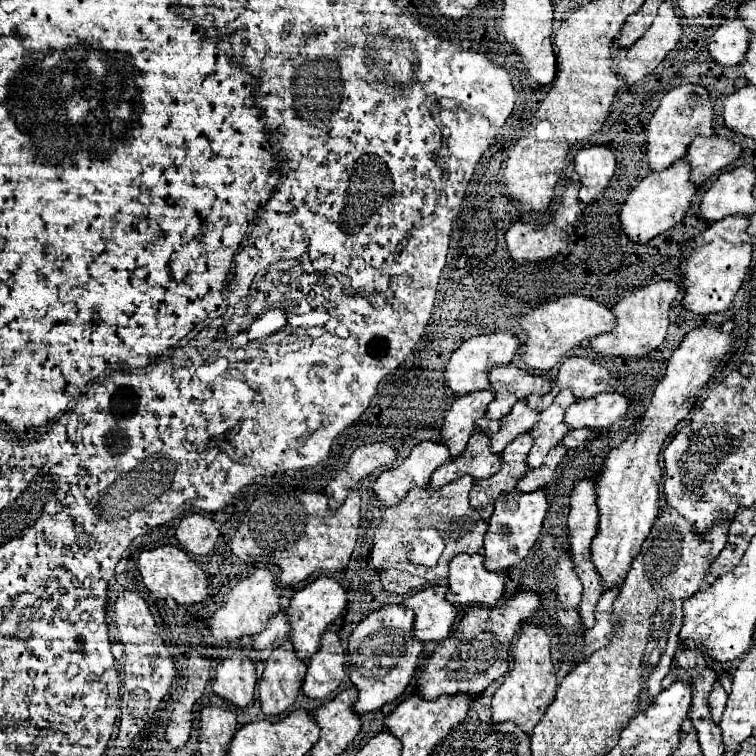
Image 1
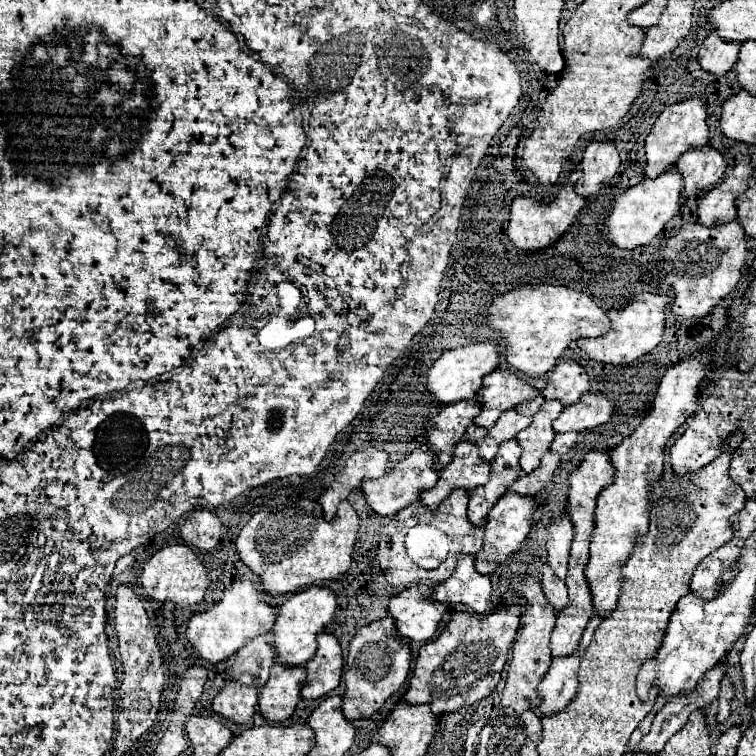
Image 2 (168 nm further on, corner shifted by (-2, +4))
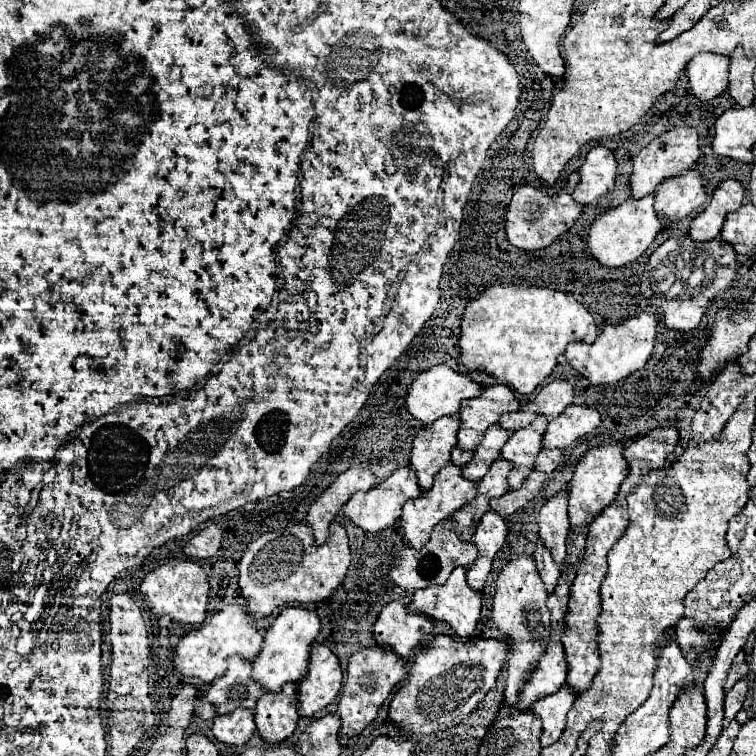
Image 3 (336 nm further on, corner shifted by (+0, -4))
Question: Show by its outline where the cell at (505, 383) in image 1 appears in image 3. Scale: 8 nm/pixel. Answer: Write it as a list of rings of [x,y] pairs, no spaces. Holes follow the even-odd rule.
[[[492,385],[482,391],[480,397],[462,401],[460,407],[460,431],[458,431],[458,447],[476,449],[478,441],[482,441],[486,429],[500,419],[504,411],[518,411],[520,401],[514,391],[506,385]]]

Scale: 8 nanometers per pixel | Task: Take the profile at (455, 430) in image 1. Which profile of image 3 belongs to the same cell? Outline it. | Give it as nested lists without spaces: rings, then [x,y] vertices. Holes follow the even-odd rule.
[[[440,417],[432,425],[426,425],[414,439],[410,467],[416,469],[422,489],[430,489],[434,475],[450,461],[450,453],[456,447],[458,417]]]

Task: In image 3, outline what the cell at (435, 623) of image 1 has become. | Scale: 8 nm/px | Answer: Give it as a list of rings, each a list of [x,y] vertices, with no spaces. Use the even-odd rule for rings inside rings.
[[[404,601],[388,603],[374,623],[374,637],[380,645],[390,645],[400,657],[408,657],[434,629],[430,617],[410,611]]]

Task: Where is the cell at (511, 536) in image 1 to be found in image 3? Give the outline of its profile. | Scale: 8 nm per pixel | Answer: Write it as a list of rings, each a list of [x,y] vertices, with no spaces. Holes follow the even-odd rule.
[[[488,511],[474,533],[474,545],[478,547],[476,563],[490,563],[492,555],[496,555],[508,541],[510,525],[508,521],[494,511]]]

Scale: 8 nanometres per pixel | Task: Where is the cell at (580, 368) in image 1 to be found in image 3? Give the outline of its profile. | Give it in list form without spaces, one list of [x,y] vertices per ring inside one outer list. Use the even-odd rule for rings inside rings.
[[[554,379],[552,383],[544,385],[538,391],[534,403],[538,413],[556,419],[568,405],[572,405],[572,399],[574,399],[574,387],[566,379]]]

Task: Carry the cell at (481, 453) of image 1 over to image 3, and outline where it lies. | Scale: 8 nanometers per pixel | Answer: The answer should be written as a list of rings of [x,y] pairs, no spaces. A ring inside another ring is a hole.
[[[446,463],[436,475],[434,487],[424,491],[417,498],[408,500],[402,507],[402,517],[400,519],[402,519],[402,527],[404,527],[404,539],[410,541],[410,545],[414,549],[420,549],[430,539],[430,531],[438,521],[456,513],[466,503],[474,501],[474,497],[476,497],[476,483],[462,477],[462,467],[460,465]]]

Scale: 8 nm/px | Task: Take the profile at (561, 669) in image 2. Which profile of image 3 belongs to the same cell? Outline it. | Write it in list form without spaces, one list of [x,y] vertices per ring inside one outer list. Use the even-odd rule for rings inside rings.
[[[564,685],[556,693],[532,705],[532,711],[542,719],[542,737],[540,737],[542,747],[552,745],[560,739],[566,727],[566,713],[574,705],[574,701],[576,701],[574,689],[570,689],[570,685]]]

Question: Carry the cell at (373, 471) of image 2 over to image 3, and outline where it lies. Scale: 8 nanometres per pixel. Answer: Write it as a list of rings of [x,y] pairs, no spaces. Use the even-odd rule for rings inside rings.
[[[350,467],[348,471],[340,473],[338,479],[320,495],[320,499],[310,507],[308,511],[308,525],[314,529],[316,543],[322,545],[328,539],[328,527],[330,521],[336,517],[336,513],[344,507],[344,503],[350,499],[356,491],[368,491],[374,487],[374,473],[364,467]]]

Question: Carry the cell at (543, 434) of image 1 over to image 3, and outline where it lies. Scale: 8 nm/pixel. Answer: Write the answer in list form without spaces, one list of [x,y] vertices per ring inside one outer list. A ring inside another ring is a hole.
[[[538,415],[528,427],[514,431],[514,435],[502,447],[502,457],[506,461],[512,461],[514,465],[514,469],[508,475],[510,489],[522,487],[526,481],[526,475],[532,473],[536,457],[542,451],[542,439],[544,439],[546,427],[548,427],[548,419]]]

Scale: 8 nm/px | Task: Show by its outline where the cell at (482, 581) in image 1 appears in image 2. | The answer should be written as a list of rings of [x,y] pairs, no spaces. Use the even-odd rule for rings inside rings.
[[[460,555],[454,573],[434,587],[432,599],[440,603],[468,605],[476,613],[484,613],[492,595],[492,583],[488,575],[474,571],[474,557]]]

